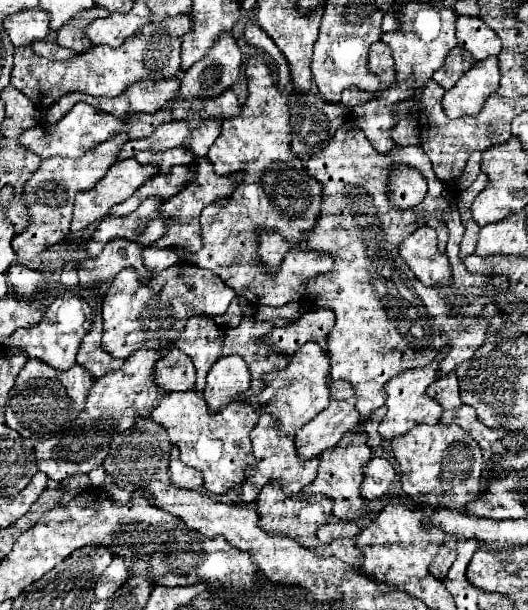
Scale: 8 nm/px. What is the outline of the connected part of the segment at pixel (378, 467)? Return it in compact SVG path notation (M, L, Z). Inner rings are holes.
M370 459L370 463L364 467L364 479L362 479L362 487L360 487L364 499L368 499L368 497L366 497L368 489L376 489L376 487L378 487L378 485L374 483L376 475L382 475L382 493L392 485L392 481L394 481L394 477L396 477L394 467L390 465L388 459Z

